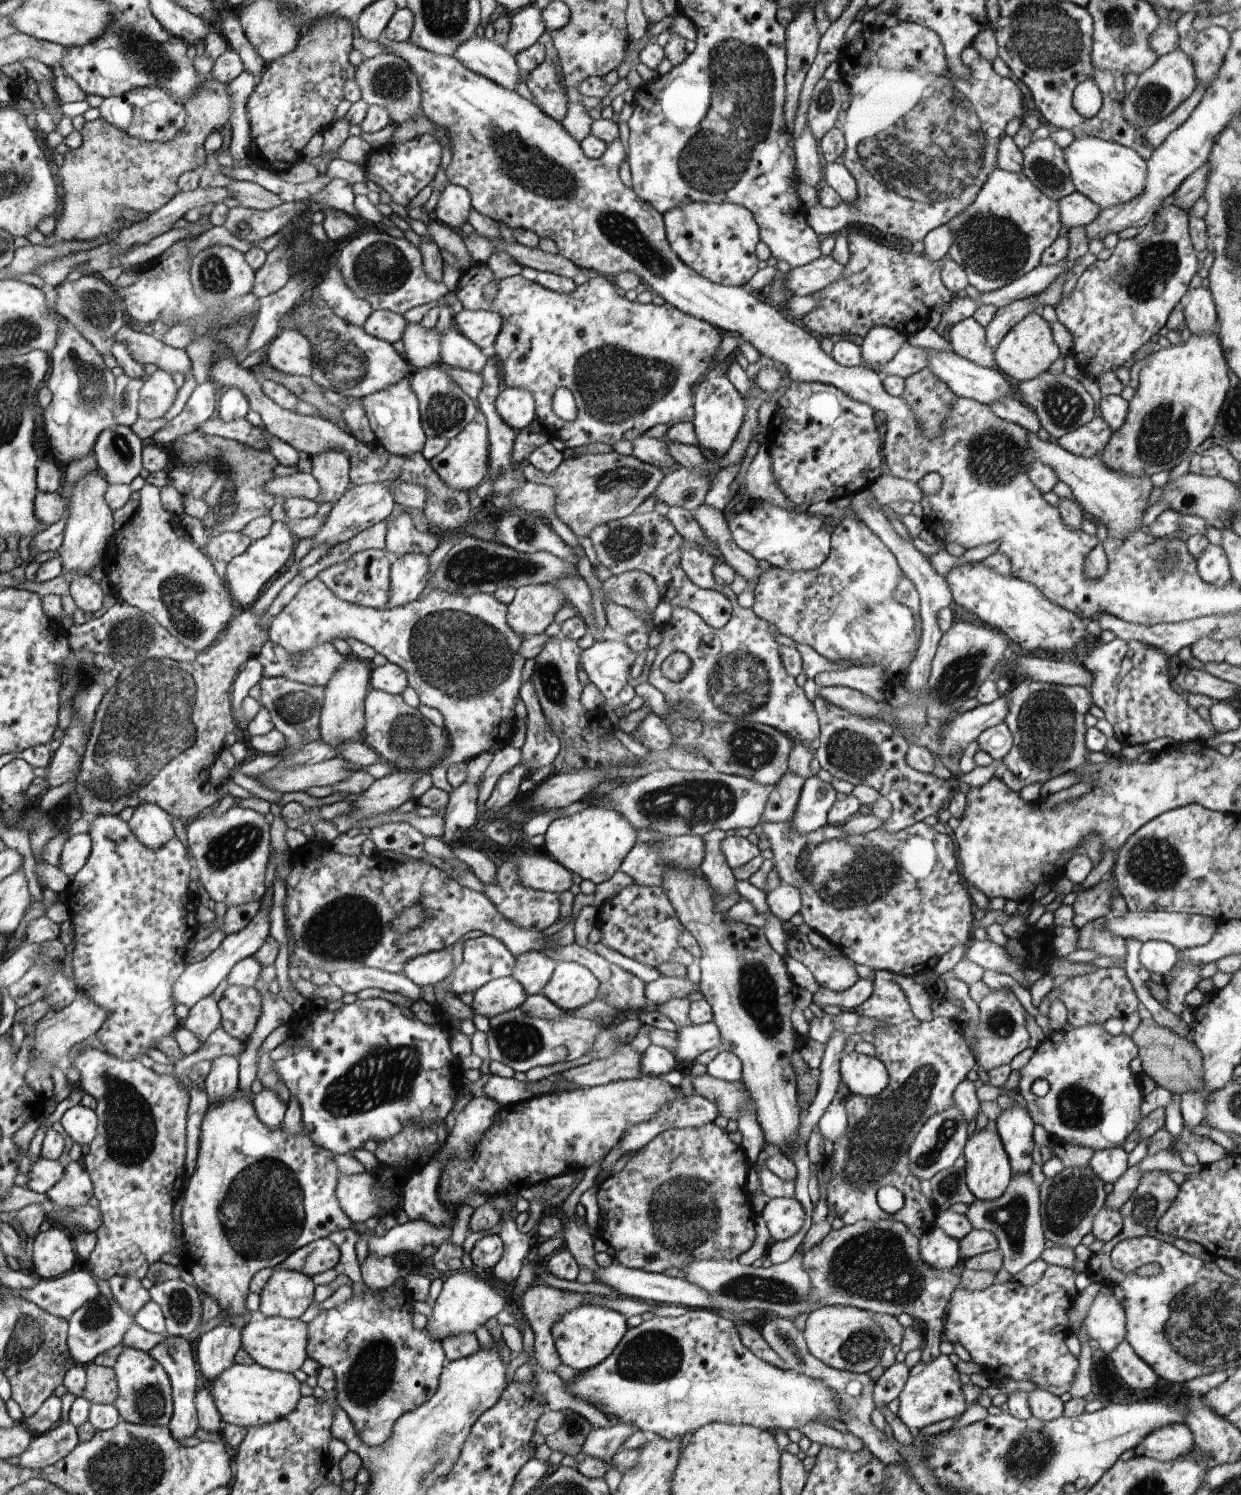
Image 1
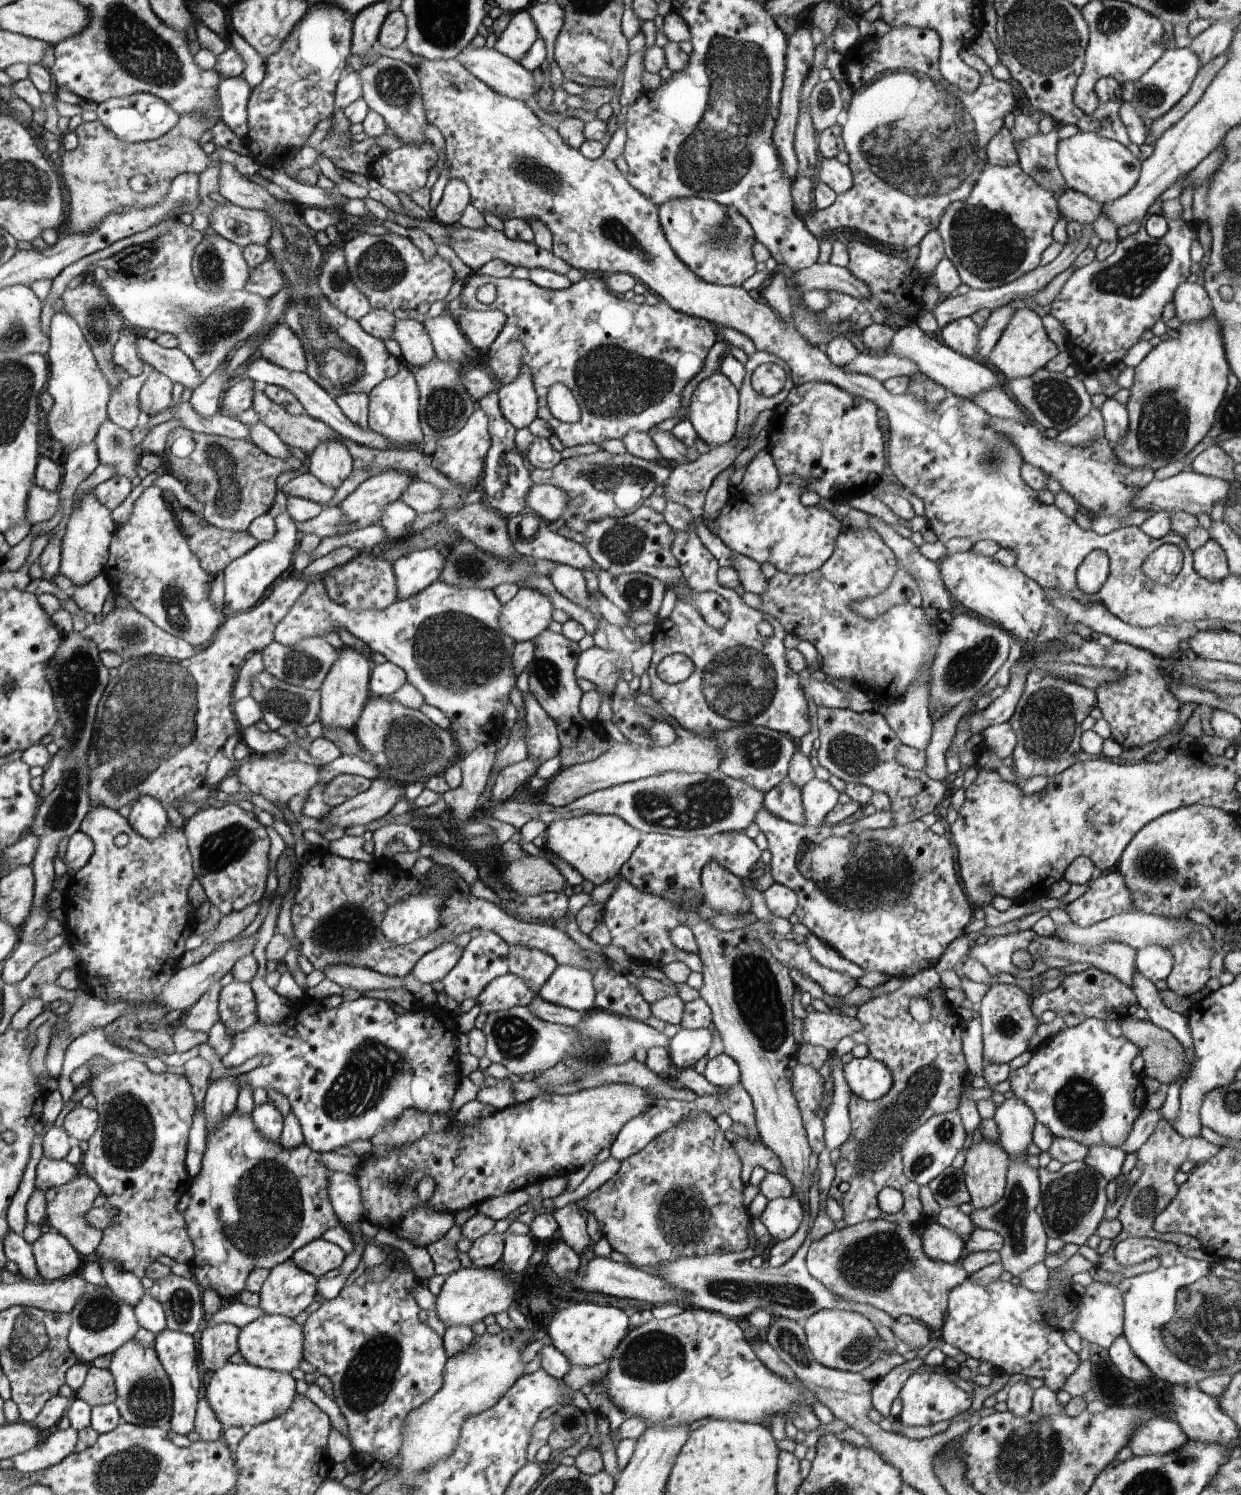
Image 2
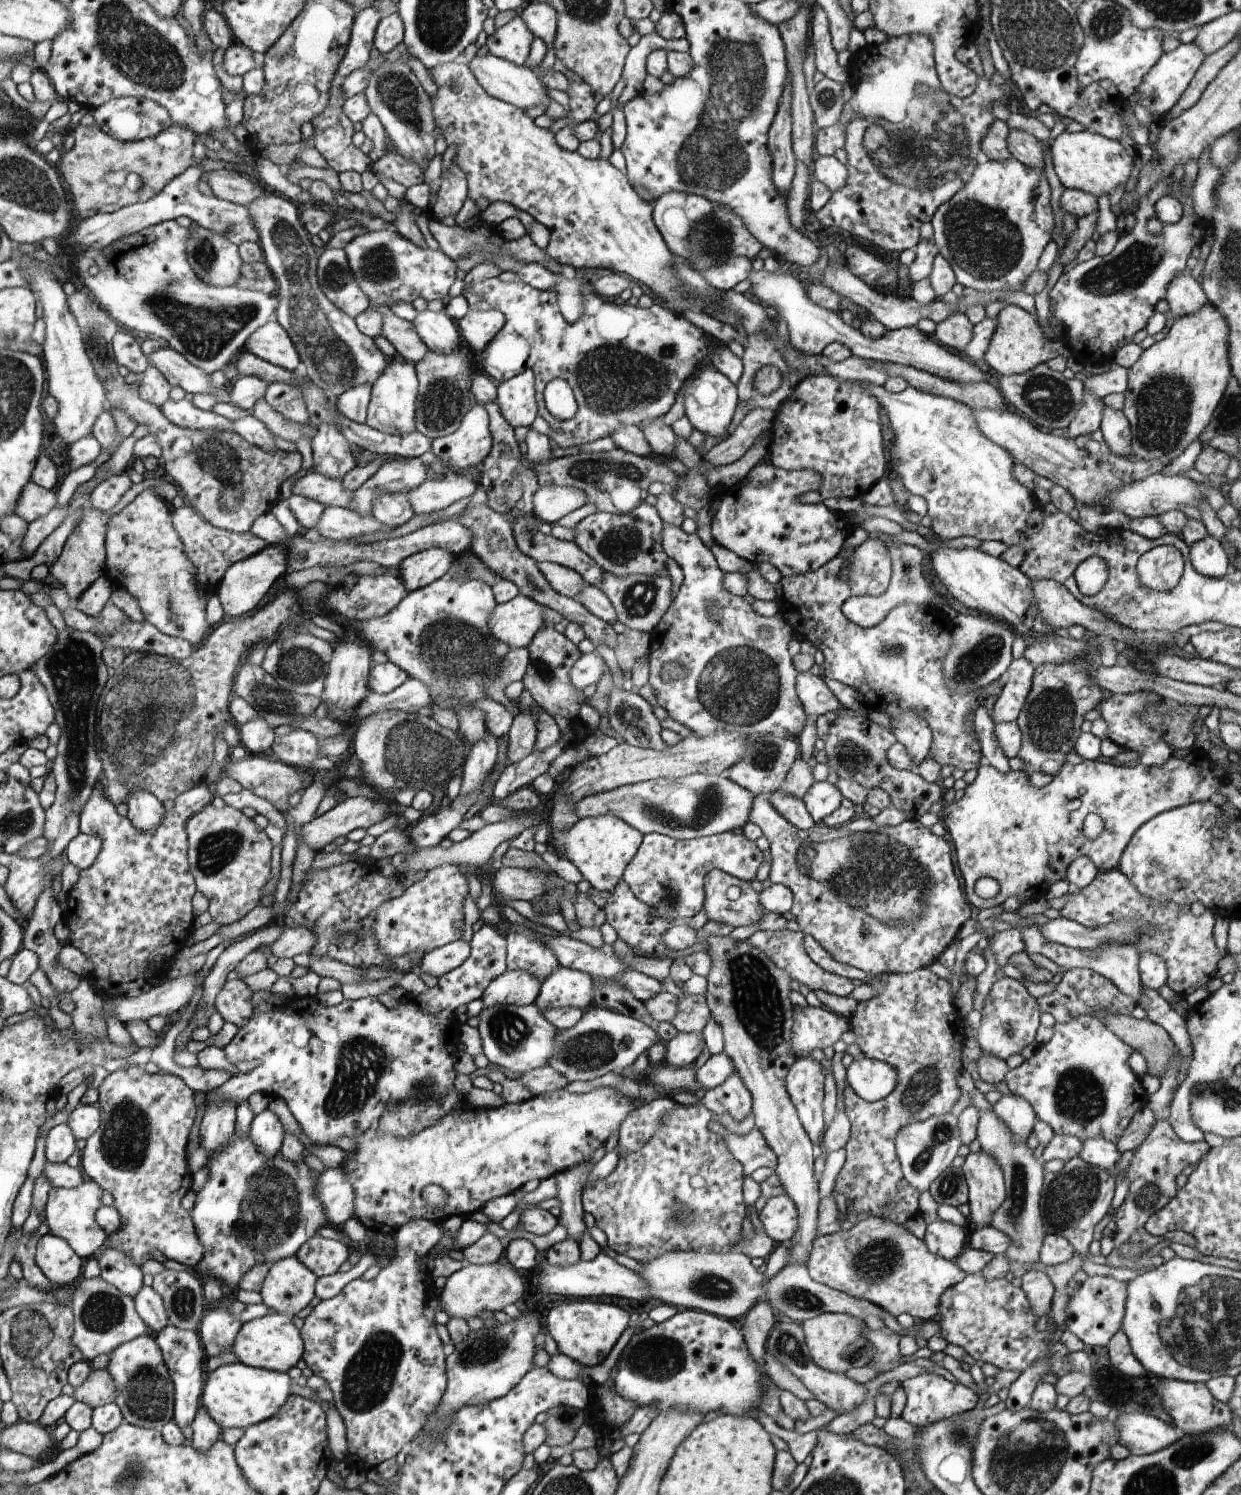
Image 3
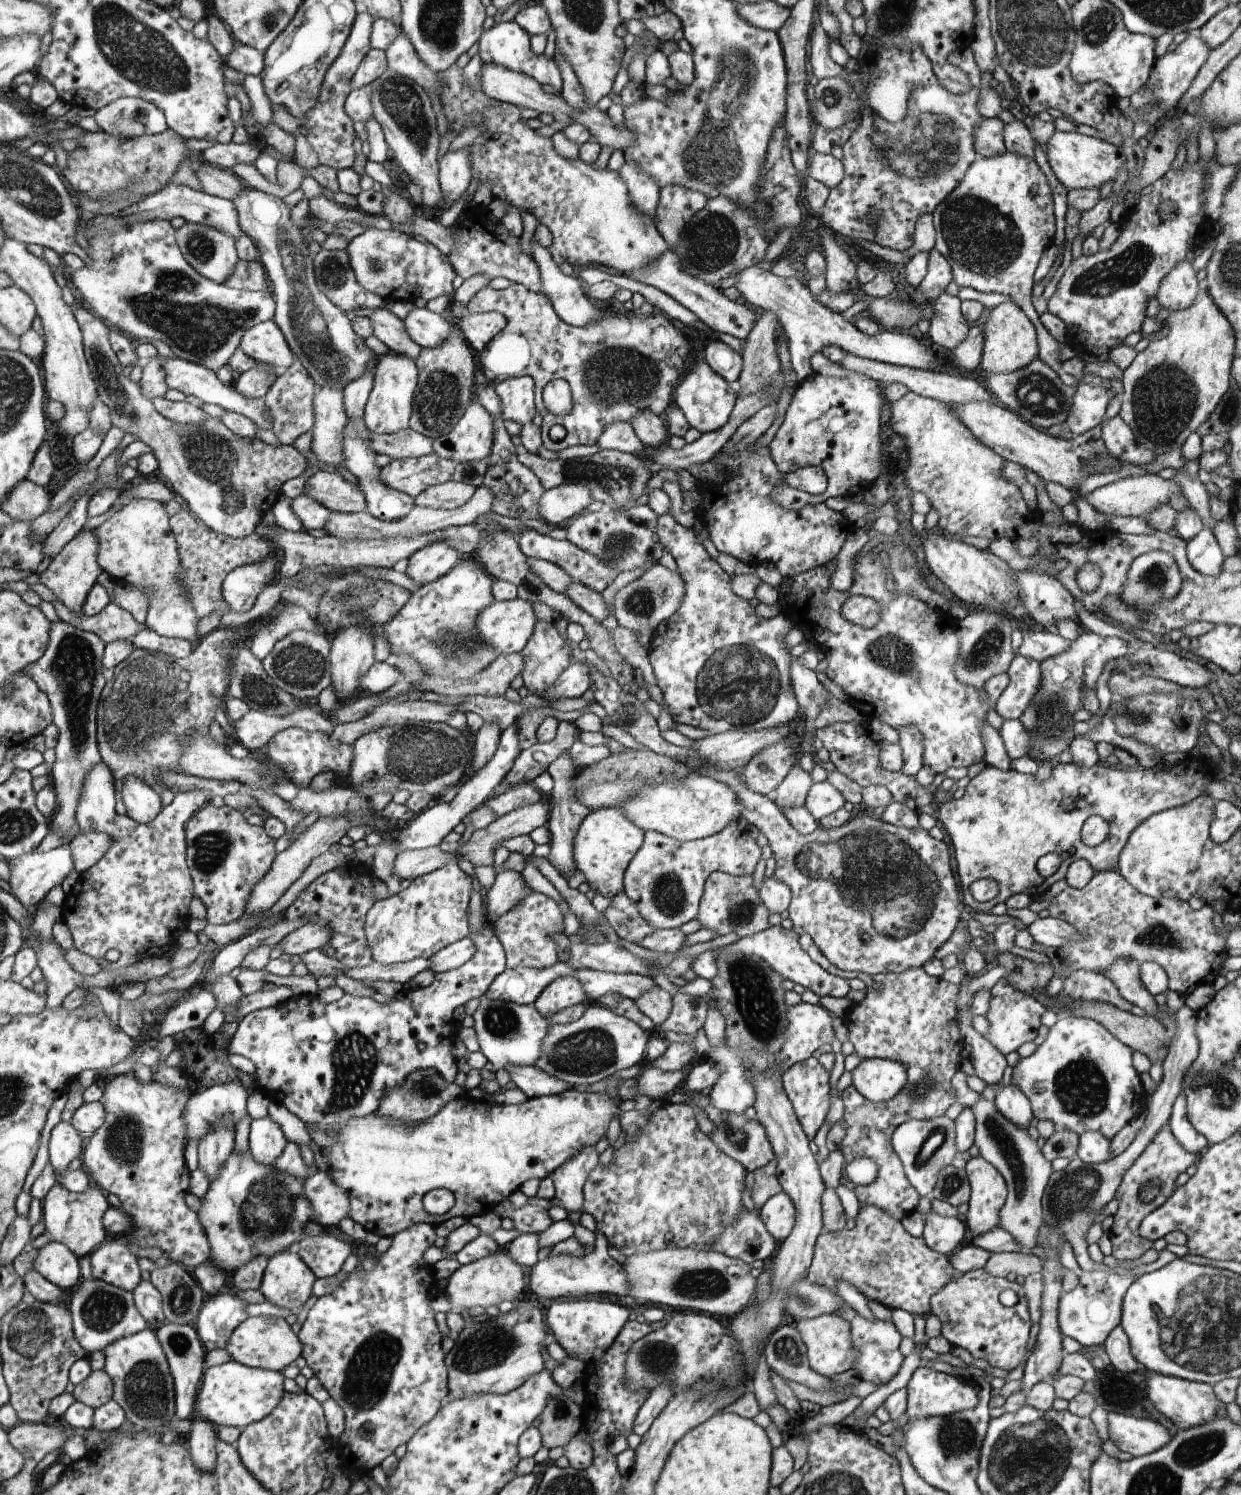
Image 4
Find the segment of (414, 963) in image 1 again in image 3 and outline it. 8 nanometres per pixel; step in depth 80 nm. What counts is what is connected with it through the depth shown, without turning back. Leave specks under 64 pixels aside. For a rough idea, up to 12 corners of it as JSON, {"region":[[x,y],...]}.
{"region":[[462,940],[424,954],[418,974],[440,978],[467,960]]}

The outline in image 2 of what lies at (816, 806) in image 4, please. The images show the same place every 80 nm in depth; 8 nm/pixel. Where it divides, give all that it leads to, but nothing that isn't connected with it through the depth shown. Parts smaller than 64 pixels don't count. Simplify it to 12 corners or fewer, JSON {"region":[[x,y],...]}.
{"region":[[812,777],[801,788],[803,824],[820,827],[840,793]]}

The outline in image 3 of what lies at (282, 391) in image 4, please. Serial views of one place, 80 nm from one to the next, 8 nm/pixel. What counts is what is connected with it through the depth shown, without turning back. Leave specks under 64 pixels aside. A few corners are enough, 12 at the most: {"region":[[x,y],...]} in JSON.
{"region":[[270,383],[265,401],[288,420],[304,424],[309,412],[298,387]]}

